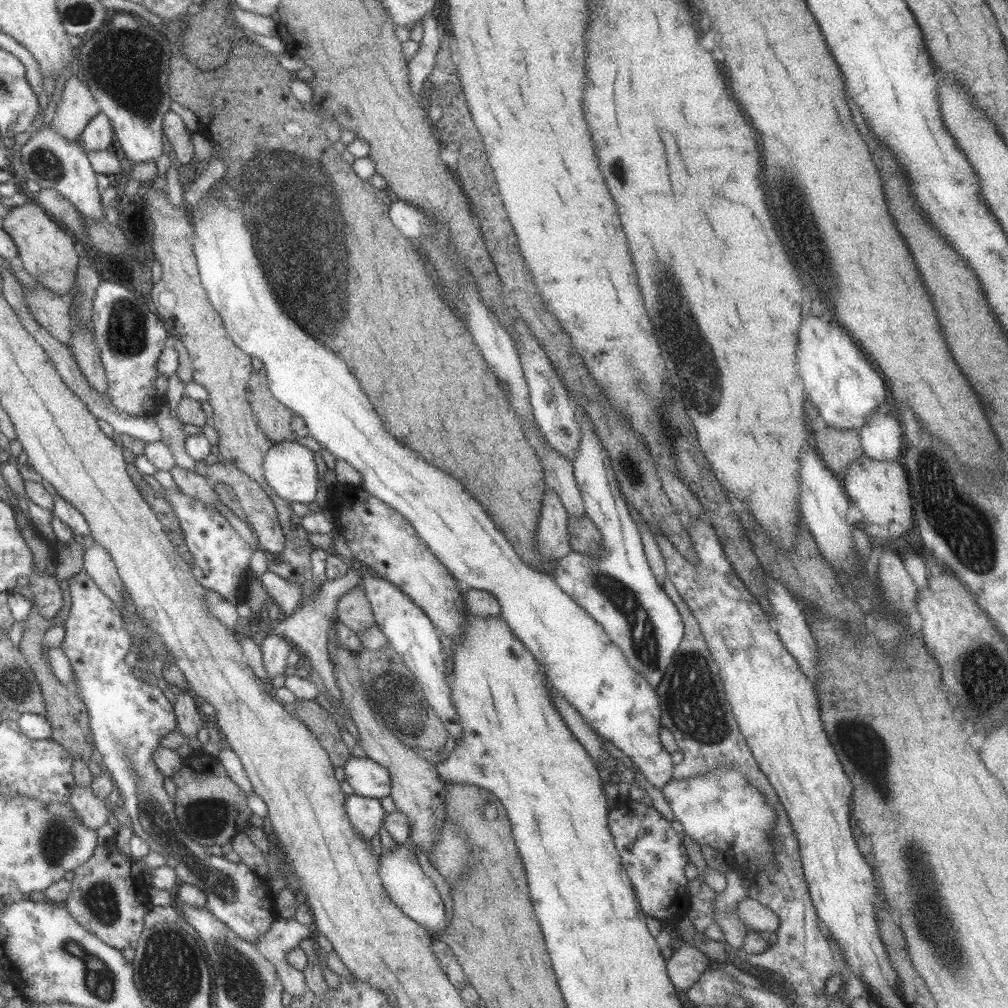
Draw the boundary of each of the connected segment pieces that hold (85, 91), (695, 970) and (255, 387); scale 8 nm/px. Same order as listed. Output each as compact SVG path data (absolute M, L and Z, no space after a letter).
M72 76L65 82L61 102L57 105L55 118L50 125L60 136L66 137L69 141L78 142L76 137L84 132L92 118L99 113L100 105L90 87L86 82L82 82L76 76Z
M684 941L684 946L673 952L667 963L667 972L678 991L687 991L700 979L708 966L709 958L706 954L694 948L690 942Z
M264 368L253 373L249 387L254 396L251 407L264 434L274 443L296 441L297 435L291 427L295 413L274 398Z

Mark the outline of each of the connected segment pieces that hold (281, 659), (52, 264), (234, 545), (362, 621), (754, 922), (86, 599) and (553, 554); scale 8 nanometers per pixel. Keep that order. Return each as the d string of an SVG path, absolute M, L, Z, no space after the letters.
M272 631L266 634L261 649L263 652L263 663L267 670L267 678L263 680L266 684L279 674L285 674L287 669L286 658L293 646L290 641L282 635Z
M30 198L22 206L11 207L2 219L2 226L16 243L24 269L39 284L63 295L73 289L80 263L75 238L40 205Z
M166 489L164 494L166 501L170 503L174 517L180 521L184 543L190 551L194 562L191 564L191 572L195 579L206 589L220 594L230 604L238 607L247 603L247 581L250 559L254 550L254 542L244 541L226 520L210 504L204 504L196 498L190 498L180 490Z
M361 585L342 596L337 608L336 619L359 635L377 626L371 604Z
M750 895L743 897L736 908L737 917L748 930L767 931L768 934L777 933L779 927L778 915L755 898Z
M86 571L78 572L65 582L71 593L71 612L64 624L65 636L61 649L68 656L73 670L79 697L84 701L89 716L89 727L93 745L103 757L103 770L113 778L119 794L124 797L123 808L131 818L134 835L138 835L149 844L152 851L166 857L182 883L190 883L200 887L207 894L207 909L237 936L250 943L258 943L258 939L266 934L277 919L275 908L276 895L272 893L267 878L254 873L252 869L237 860L231 861L222 856L212 855L207 847L192 840L178 824L175 813L175 802L164 789L165 776L158 770L153 756L160 749L160 741L172 730L177 730L175 708L164 696L159 687L151 686L132 673L124 658L128 652L136 650L142 658L146 653L132 638L124 626L123 618L116 604L102 593L100 587L88 576Z
M546 488L538 527L535 527L537 553L545 560L564 558L573 548L568 533L567 510L558 494Z

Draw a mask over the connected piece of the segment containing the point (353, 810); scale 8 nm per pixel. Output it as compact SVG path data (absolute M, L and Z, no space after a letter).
M353 793L347 795L344 808L353 829L363 840L370 840L379 833L386 811L379 798L366 798Z

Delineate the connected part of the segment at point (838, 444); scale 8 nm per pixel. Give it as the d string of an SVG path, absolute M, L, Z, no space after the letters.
M825 427L820 430L824 440L816 440L818 454L822 452L825 466L833 474L846 474L854 460L864 456L859 429L836 430Z

